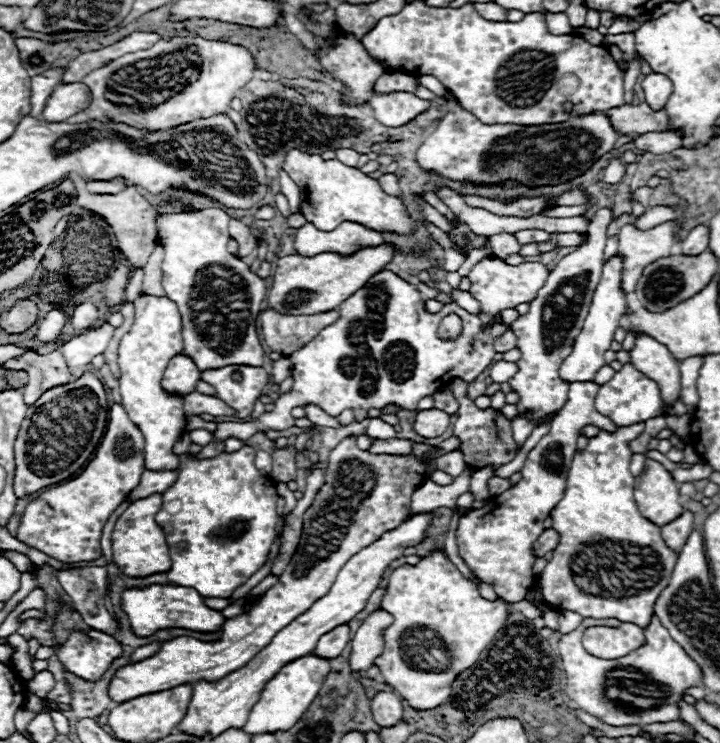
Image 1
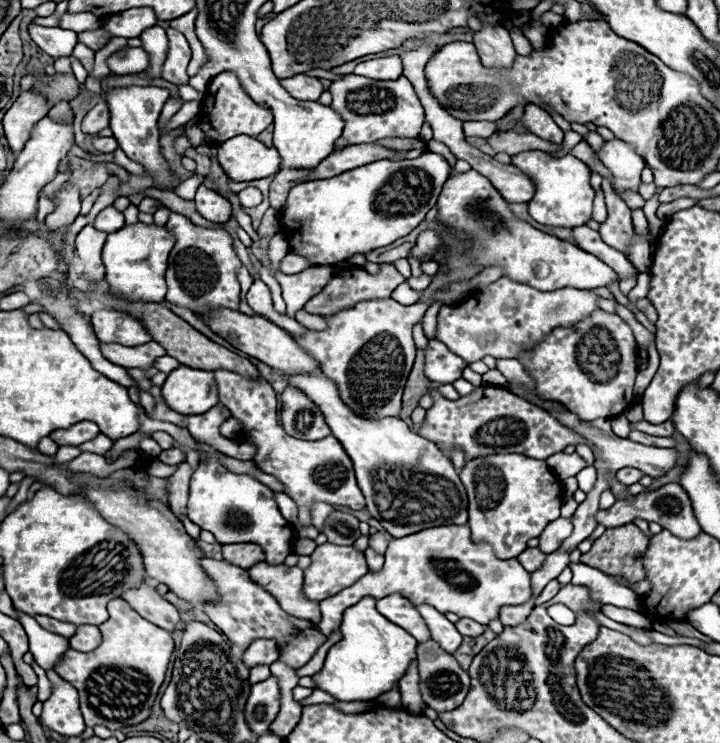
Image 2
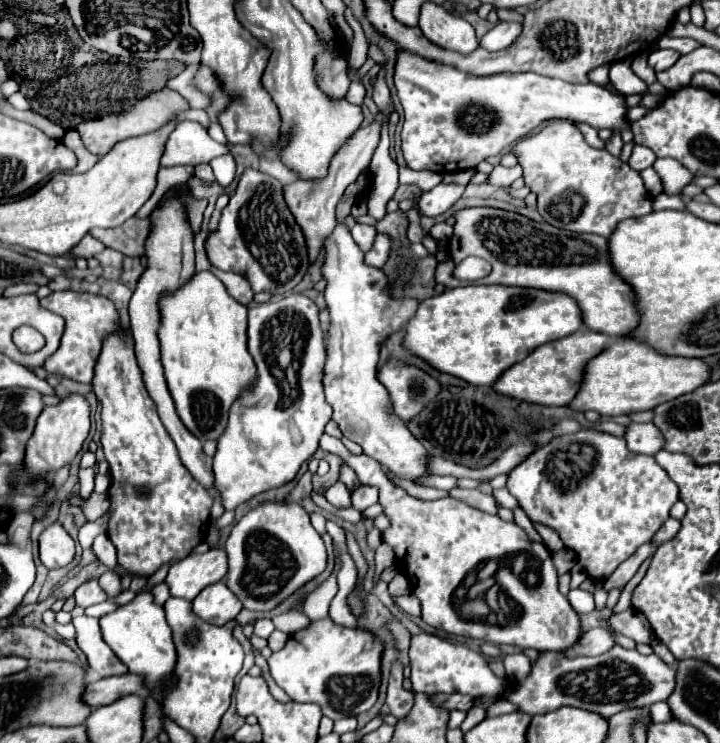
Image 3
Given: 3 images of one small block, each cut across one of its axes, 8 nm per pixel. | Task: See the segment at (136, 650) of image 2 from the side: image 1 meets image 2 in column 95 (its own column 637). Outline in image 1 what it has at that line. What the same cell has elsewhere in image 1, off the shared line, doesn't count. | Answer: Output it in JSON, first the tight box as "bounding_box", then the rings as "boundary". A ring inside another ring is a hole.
{"bounding_box":[560,618,702,726],"boundary":[[[586,618],[574,632],[562,634],[560,656],[566,672],[568,698],[574,700],[578,708],[610,726],[646,726],[654,722],[680,720],[678,700],[682,700],[684,688],[702,684],[702,672],[682,646],[670,638],[658,618],[652,618],[650,626],[644,630],[648,644],[618,660],[602,660],[584,650],[582,634],[590,626],[618,626],[618,620]]]}

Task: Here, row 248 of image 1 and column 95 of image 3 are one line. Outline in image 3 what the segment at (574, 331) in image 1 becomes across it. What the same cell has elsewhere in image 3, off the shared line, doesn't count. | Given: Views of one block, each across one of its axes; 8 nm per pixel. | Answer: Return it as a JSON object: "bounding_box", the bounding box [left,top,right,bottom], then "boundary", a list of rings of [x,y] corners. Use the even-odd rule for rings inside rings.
{"bounding_box":[74,578,108,608],"boundary":[[[90,578],[84,584],[80,584],[76,588],[76,592],[74,592],[74,598],[76,598],[76,604],[80,608],[88,608],[92,604],[98,604],[98,602],[108,600],[108,596],[104,594],[104,590],[98,584],[98,578]]]}

